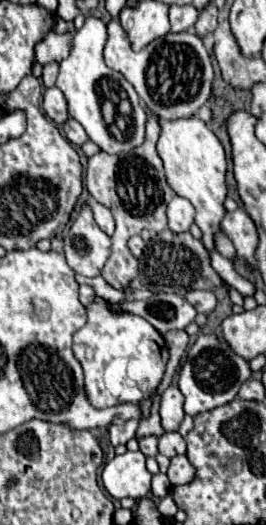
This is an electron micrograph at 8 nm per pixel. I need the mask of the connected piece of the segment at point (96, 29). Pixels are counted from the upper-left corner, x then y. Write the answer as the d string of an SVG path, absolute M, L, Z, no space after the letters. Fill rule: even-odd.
M88 17L84 27L74 31L74 47L72 47L68 59L64 59L60 63L60 75L58 75L56 87L64 93L64 97L68 101L70 117L76 119L84 127L84 131L88 133L90 141L94 141L102 151L106 151L110 155L116 155L116 153L132 151L134 147L140 147L144 143L144 129L146 129L146 117L148 115L146 115L144 105L140 105L140 101L136 99L134 89L122 77L122 73L116 73L110 67L106 67L106 63L104 63L106 41L108 41L106 25L96 17ZM114 85L128 85L128 87L114 87ZM116 89L120 89L120 91L126 89L126 97L128 97L128 101L132 105L132 115L130 117L132 117L134 131L126 141L116 141L114 135L110 133L104 117L102 117L102 101L104 99L112 99L116 95Z

